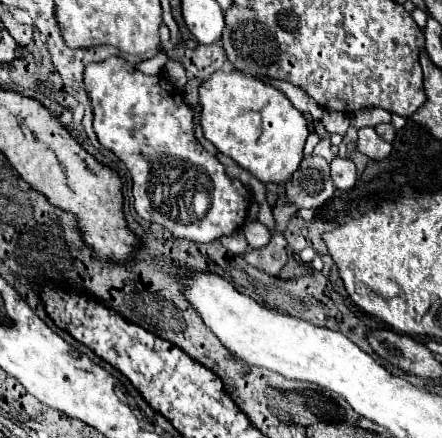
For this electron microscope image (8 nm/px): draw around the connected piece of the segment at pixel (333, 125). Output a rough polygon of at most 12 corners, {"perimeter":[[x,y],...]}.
{"perimeter":[[324,111],[322,123],[328,133],[346,135],[350,117]]}

